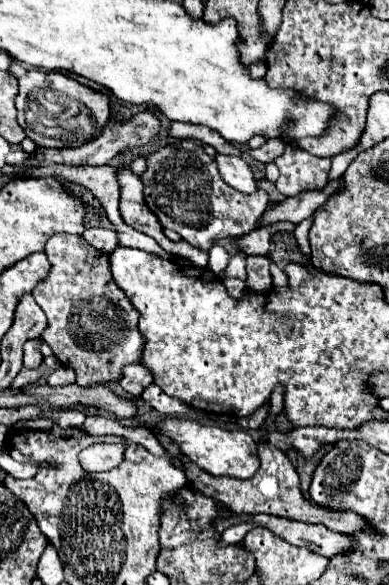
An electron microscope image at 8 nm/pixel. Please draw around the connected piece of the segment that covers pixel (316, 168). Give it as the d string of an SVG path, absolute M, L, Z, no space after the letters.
M288 144L284 154L276 158L274 164L280 170L276 188L286 198L292 198L304 190L320 190L328 184L330 158L312 156Z

